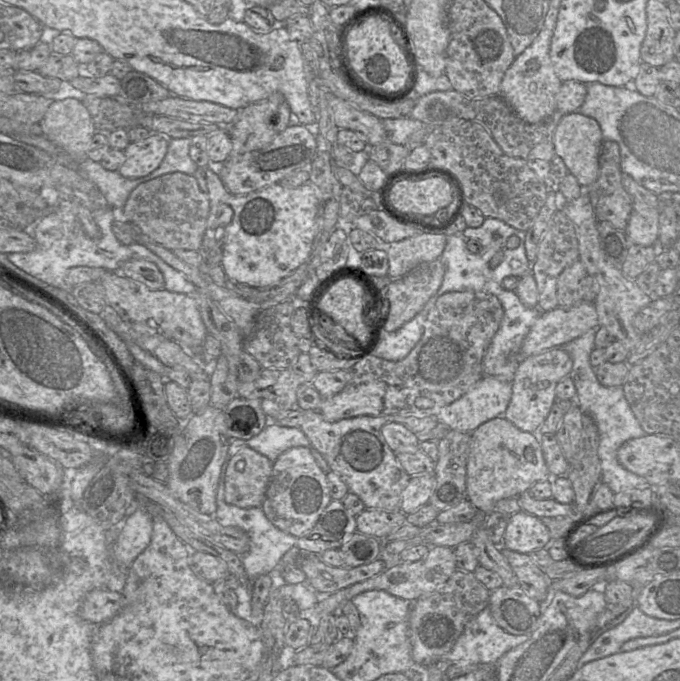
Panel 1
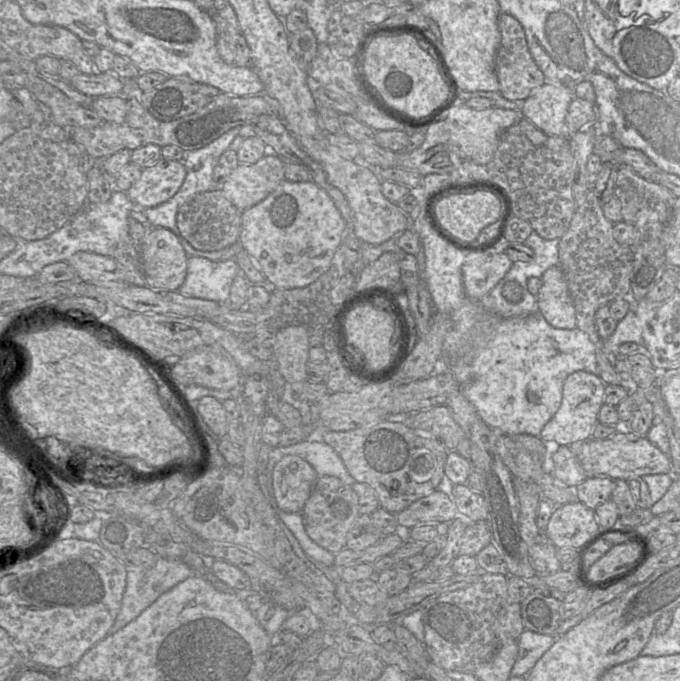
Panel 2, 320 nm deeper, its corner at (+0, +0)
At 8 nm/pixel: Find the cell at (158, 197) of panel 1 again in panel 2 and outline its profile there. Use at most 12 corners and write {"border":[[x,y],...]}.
{"border":[[221,190],[177,212],[181,237],[200,251],[237,241],[241,214]]}

